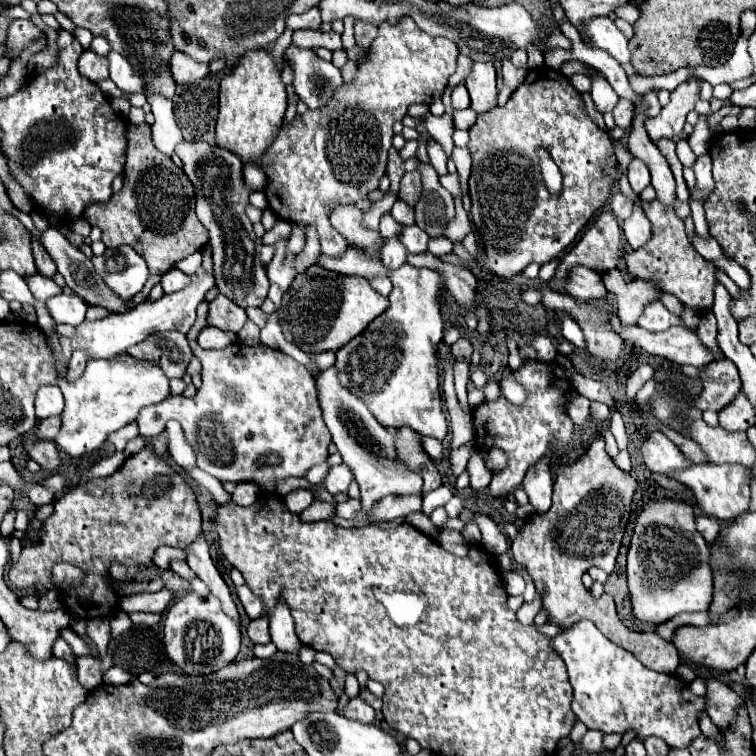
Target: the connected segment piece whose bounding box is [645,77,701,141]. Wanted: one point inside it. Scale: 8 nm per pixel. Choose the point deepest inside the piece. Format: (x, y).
(669, 123)

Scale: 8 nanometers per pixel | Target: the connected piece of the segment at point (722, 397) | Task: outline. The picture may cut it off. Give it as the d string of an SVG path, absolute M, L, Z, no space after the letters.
M729 359L711 363L701 373L701 383L703 383L703 391L695 399L695 407L699 407L701 411L707 409L721 411L741 391L739 371L735 371L735 363L731 363Z

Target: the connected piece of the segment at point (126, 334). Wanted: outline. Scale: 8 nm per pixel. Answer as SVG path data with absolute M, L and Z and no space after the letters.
M199 269L197 275L191 275L191 285L183 291L177 291L173 295L163 295L157 301L143 301L139 305L135 305L133 309L119 313L119 315L109 315L101 321L93 321L93 323L81 323L77 327L77 337L73 337L73 349L81 347L87 353L87 359L111 359L121 355L123 351L127 351L127 347L141 343L143 339L147 339L147 335L157 333L157 331L181 331L187 333L191 329L191 325L195 323L195 309L201 301L205 301L205 293L215 285L215 277L205 273L203 269Z

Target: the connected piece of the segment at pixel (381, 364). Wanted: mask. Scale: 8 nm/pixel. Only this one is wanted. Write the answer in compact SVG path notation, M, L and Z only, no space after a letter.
M347 249L341 259L325 259L325 255L321 255L319 265L341 275L353 273L367 277L379 274L387 275L393 281L387 311L383 311L361 335L353 337L335 353L339 381L343 381L351 393L363 399L383 427L395 429L409 425L421 435L443 441L447 435L447 419L441 405L437 367L437 345L441 343L445 329L441 317L441 305L445 303L447 289L443 275L439 271L417 269L411 265L403 265L393 273L383 271L379 259L365 259L353 249Z

